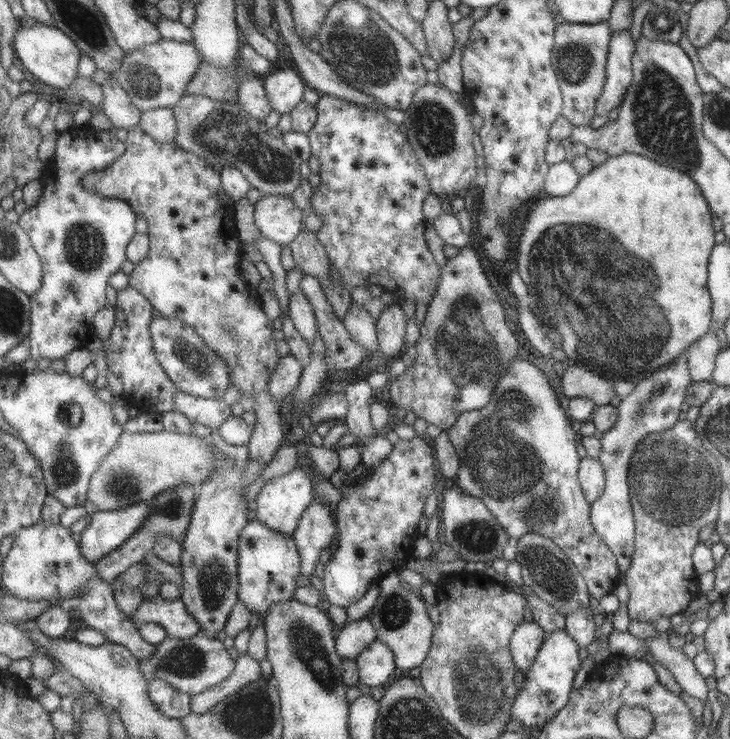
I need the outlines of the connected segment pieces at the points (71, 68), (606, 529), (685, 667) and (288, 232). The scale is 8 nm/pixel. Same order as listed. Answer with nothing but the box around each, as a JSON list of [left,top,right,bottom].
[[15,21,81,89],[590,351,692,572],[644,632,709,702],[255,195,306,247]]

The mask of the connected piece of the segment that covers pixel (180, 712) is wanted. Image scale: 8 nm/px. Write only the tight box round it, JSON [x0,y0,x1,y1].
[150,678,194,719]

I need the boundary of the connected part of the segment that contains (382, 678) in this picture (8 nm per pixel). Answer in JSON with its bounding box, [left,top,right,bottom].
[357,638,399,687]

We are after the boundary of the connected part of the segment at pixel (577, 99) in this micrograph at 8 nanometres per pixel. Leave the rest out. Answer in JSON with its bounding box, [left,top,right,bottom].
[551,21,613,126]

